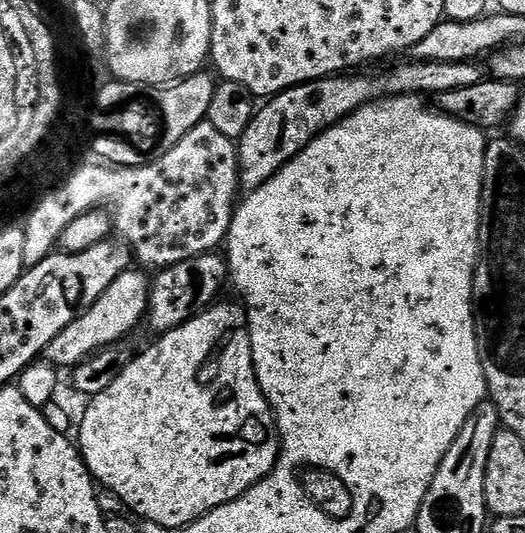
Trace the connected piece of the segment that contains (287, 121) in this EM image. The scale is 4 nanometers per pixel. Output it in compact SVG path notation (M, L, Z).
M409 59L409 64L400 64L389 72L377 76L356 76L360 74L337 74L325 76L322 80L311 80L293 88L287 88L259 105L255 118L246 126L246 134L238 141L240 150L240 186L245 193L258 190L286 162L290 162L308 145L315 136L334 127L352 112L373 100L387 100L394 96L410 96L446 90L462 90L462 86L474 86L486 78L486 72L476 62L430 62L429 60Z

